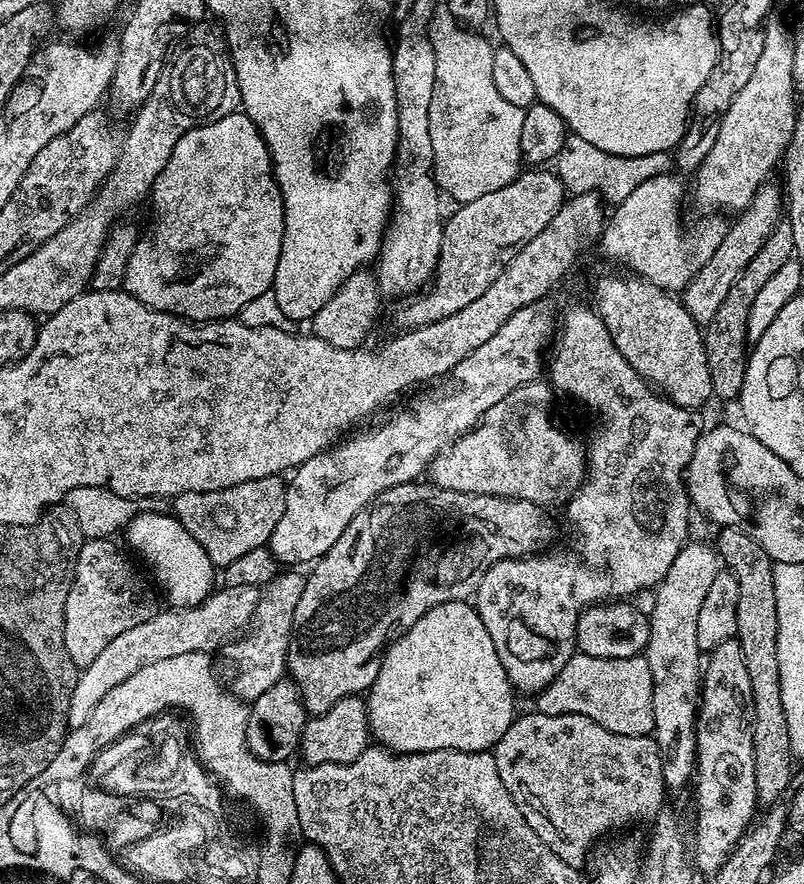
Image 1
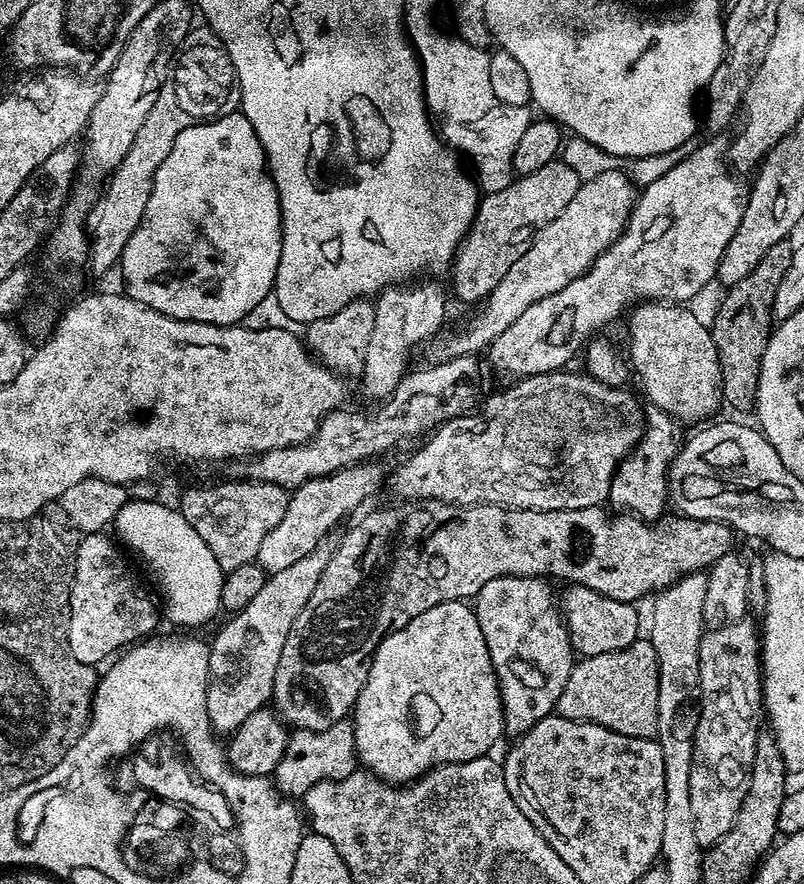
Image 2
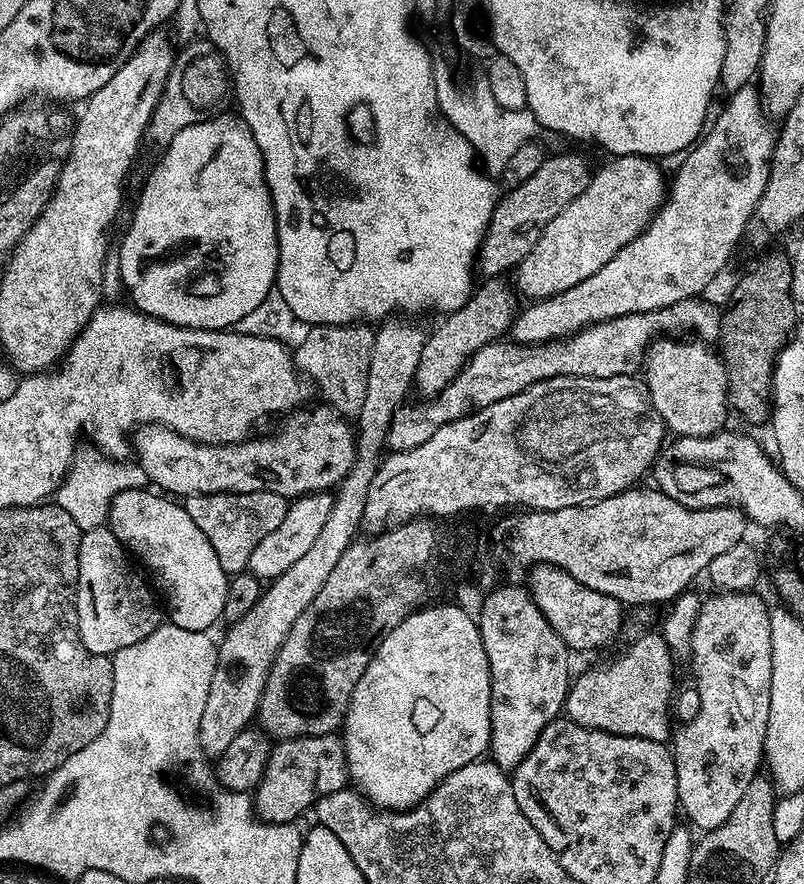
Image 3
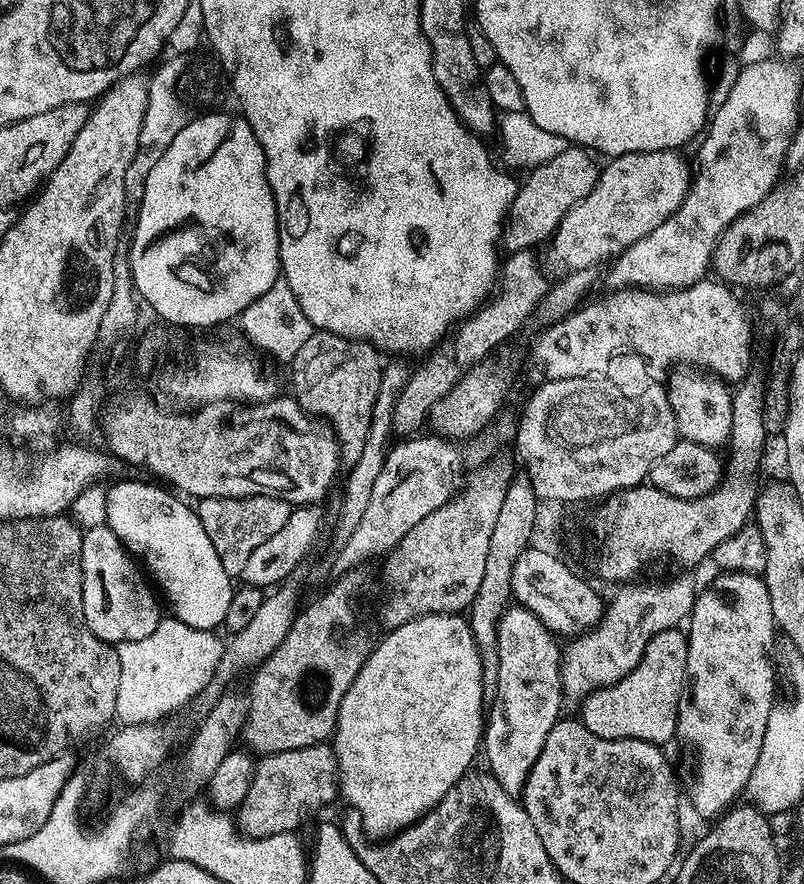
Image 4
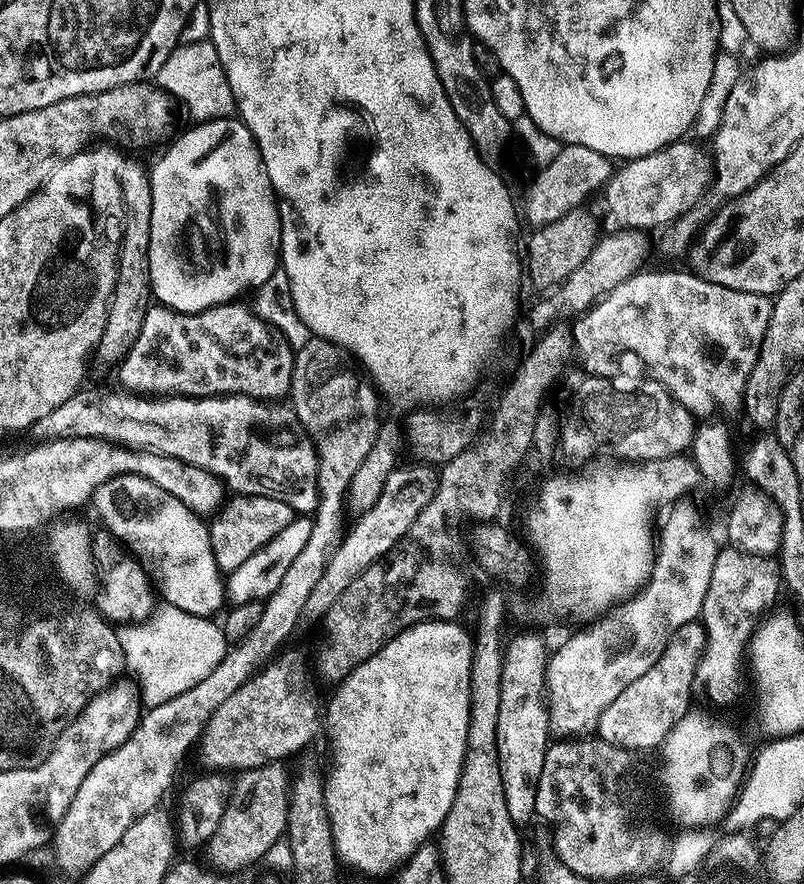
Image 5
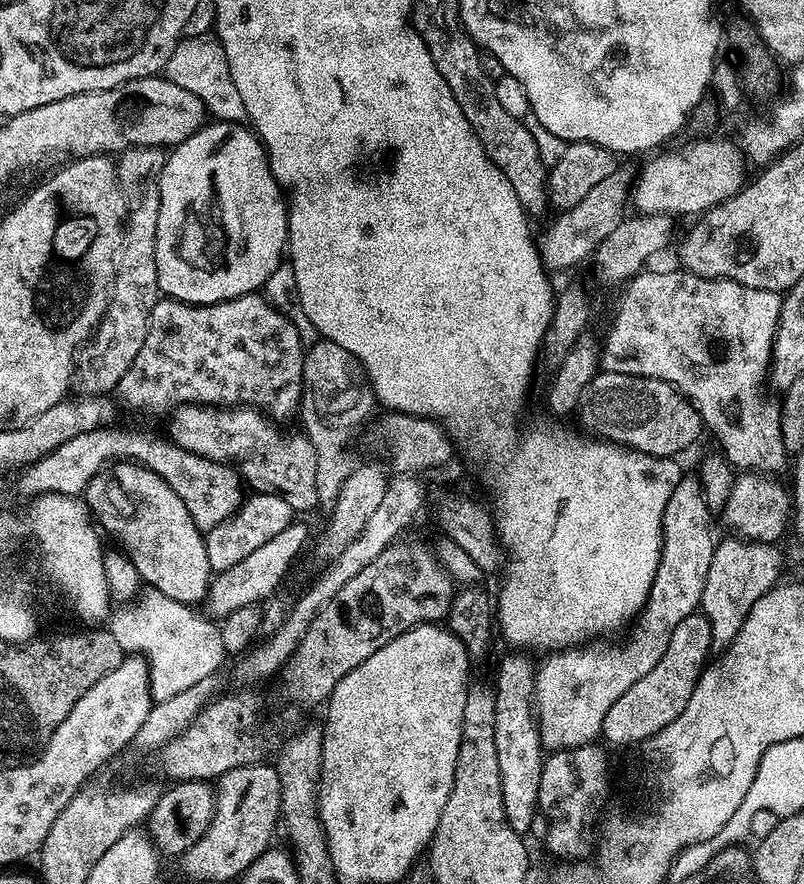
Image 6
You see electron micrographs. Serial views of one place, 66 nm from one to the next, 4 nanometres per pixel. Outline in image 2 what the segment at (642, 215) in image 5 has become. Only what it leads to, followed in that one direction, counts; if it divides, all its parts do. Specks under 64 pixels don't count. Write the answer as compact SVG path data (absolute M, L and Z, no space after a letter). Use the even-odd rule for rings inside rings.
M619 168L606 170L596 178L583 181L578 194L570 198L566 210L543 228L533 238L526 254L506 270L502 282L498 282L498 286L494 286L492 293L479 305L480 313L469 322L468 328L460 328L457 332L444 330L427 341L429 361L443 362L483 353L496 341L498 334L502 334L518 314L534 306L538 298L558 294L558 290L570 286L574 278L581 276L620 237L628 225L628 215L632 213L637 195L629 173Z

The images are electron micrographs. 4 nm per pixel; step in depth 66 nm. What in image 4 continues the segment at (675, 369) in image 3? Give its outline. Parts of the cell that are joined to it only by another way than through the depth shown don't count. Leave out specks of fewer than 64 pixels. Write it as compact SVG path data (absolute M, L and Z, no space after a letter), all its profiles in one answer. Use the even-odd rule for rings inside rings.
M691 366L677 367L672 374L673 376L666 380L666 391L670 406L674 410L679 435L685 441L713 450L722 449L723 444L725 447L732 438L733 393L729 385L719 376Z

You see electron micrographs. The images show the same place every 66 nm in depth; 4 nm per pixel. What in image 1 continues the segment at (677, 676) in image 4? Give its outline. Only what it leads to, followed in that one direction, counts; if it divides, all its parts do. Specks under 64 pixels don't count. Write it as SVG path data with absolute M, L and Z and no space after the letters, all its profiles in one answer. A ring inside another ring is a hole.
M577 651L562 666L562 670L535 697L535 711L557 716L558 714L582 714L594 718L598 726L606 726L614 734L627 736L652 736L654 714L652 699L654 682L650 678L650 662L647 655L630 658L594 658Z

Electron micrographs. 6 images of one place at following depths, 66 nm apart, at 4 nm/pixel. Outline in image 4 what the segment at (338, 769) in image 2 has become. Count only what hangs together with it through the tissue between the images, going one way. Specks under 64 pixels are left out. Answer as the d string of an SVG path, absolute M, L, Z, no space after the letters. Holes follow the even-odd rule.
M331 743L302 746L300 750L282 750L256 760L256 773L239 808L235 809L234 823L243 835L252 840L296 832L304 816L337 799L337 796L336 754Z

